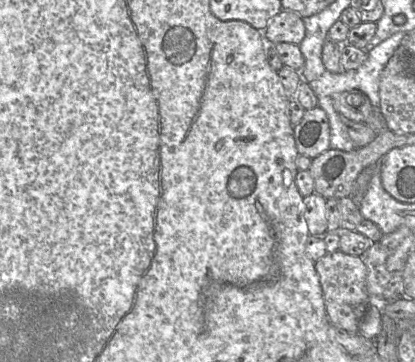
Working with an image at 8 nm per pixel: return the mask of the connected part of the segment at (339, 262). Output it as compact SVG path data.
M337 250L317 260L315 269L319 275L325 301L326 314L333 326L359 334L362 319L372 298L367 290L367 267L361 256L353 256Z

